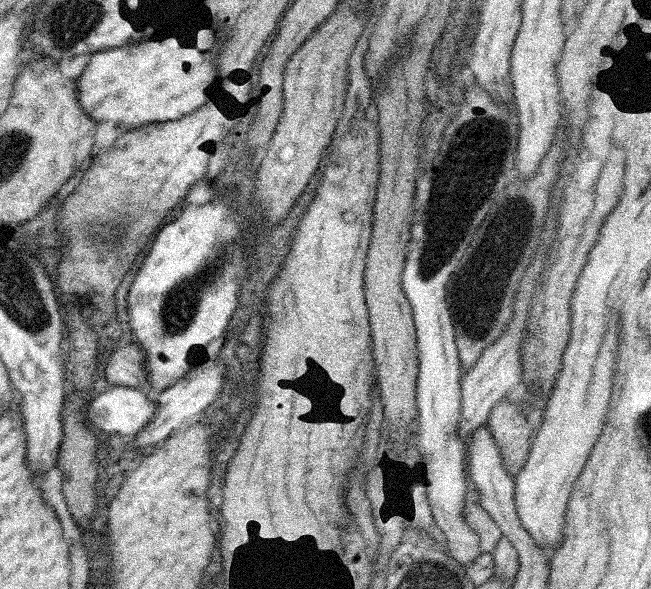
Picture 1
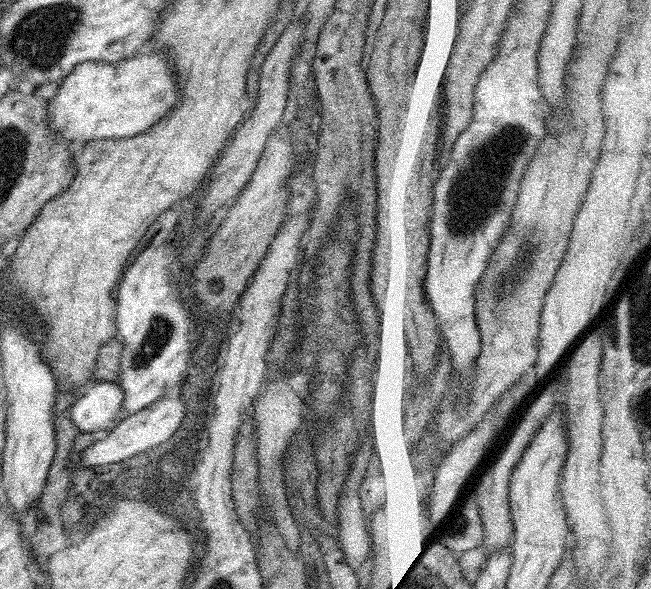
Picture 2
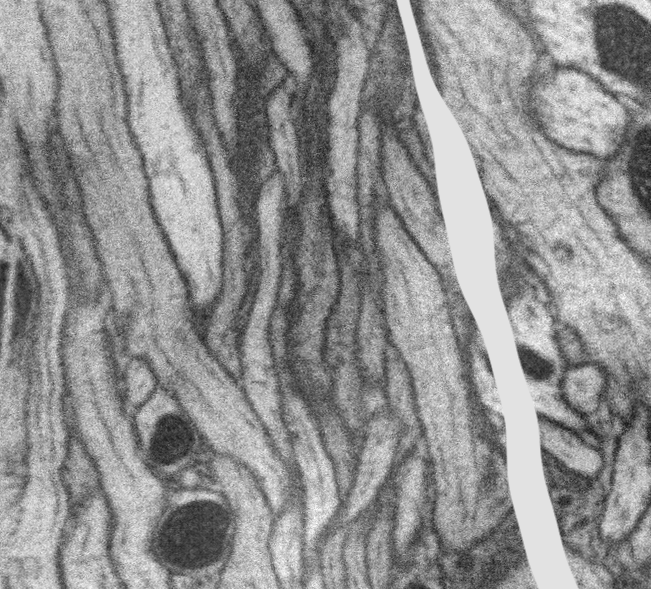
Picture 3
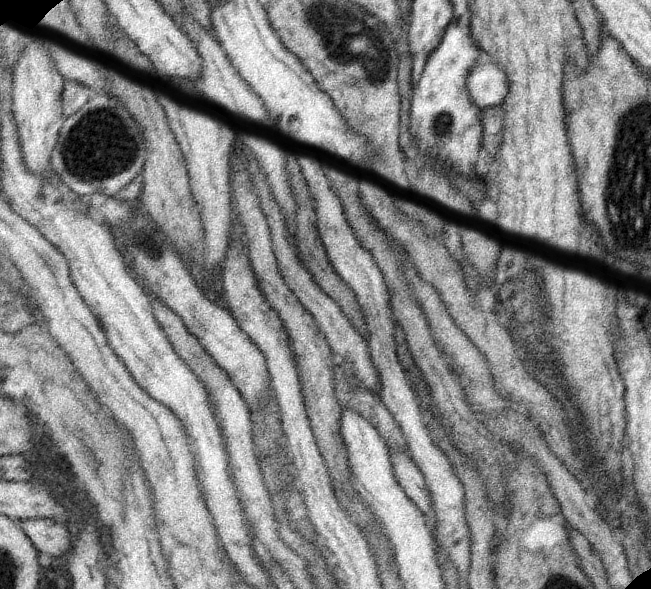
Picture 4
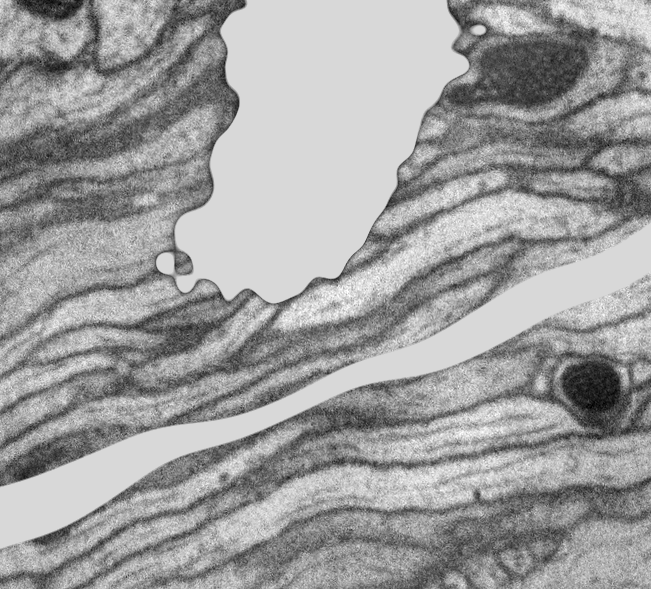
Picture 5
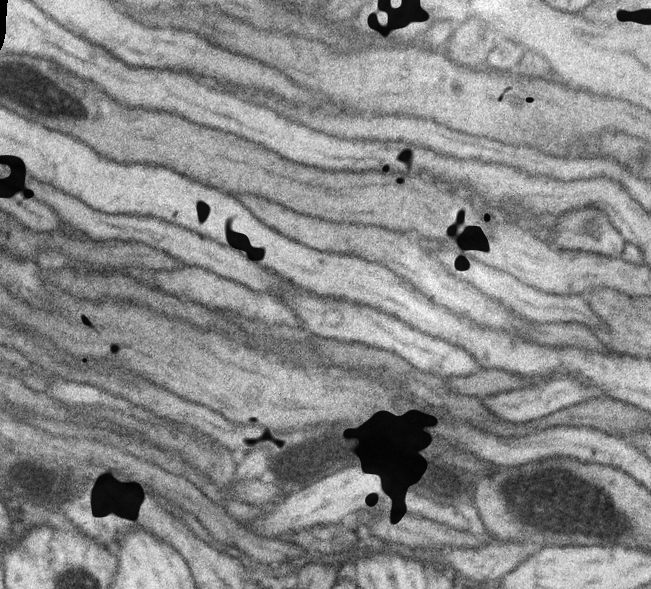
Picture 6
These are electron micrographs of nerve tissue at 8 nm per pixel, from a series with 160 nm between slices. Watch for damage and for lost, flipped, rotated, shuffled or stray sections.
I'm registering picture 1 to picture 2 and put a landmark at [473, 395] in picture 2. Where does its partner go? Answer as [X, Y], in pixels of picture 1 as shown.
[447, 382]

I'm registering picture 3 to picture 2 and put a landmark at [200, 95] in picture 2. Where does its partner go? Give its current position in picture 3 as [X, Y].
[460, 88]

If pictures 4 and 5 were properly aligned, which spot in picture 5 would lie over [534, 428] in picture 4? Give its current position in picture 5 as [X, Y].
[74, 233]

